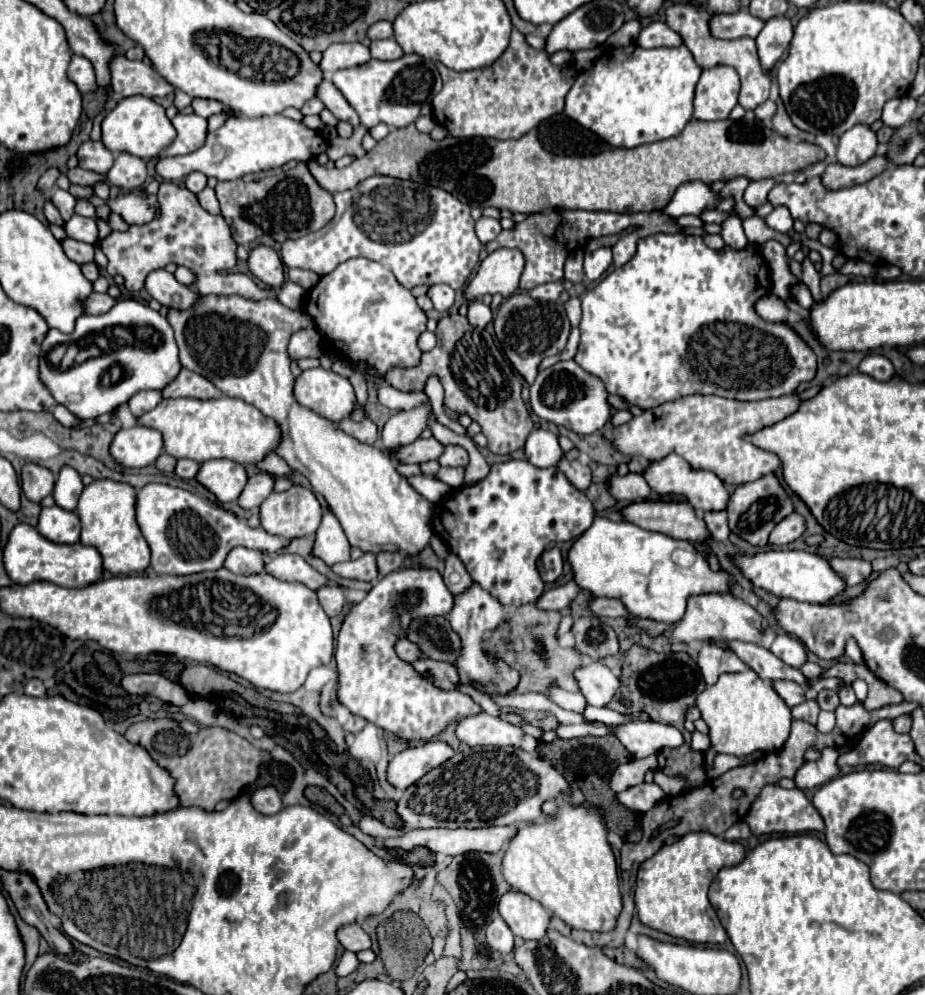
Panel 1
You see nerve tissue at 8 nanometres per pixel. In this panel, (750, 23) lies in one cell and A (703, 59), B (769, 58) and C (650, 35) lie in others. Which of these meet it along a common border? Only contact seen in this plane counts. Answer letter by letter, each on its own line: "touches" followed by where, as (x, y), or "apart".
A: touches (725, 39)
B: touches (760, 30)
C: apart

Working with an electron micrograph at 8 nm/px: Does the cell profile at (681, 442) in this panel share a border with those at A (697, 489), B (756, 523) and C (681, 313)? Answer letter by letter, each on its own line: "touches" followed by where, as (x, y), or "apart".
A: touches (693, 467)
B: touches (754, 480)
C: touches (718, 395)

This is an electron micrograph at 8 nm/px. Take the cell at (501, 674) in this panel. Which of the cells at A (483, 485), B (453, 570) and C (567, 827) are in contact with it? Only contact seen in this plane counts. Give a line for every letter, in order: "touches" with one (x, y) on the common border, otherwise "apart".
A: touches (490, 594)
B: touches (465, 591)
C: apart

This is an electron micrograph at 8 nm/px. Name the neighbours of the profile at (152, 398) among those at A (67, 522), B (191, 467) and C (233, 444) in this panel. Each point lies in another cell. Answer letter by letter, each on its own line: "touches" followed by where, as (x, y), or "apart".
A: apart
B: apart
C: touches (150, 409)

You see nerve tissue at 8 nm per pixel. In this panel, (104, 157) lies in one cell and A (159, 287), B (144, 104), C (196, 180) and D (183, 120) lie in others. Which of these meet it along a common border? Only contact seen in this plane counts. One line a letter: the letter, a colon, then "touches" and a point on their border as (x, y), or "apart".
A: apart
B: touches (107, 147)
C: apart
D: apart

